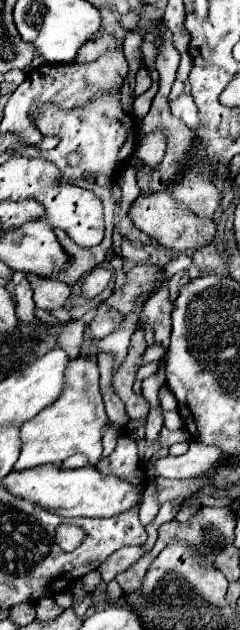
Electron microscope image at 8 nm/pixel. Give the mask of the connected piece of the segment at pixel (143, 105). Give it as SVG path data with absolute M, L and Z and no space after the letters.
M154 75L152 87L150 87L146 93L142 93L140 97L134 99L134 117L136 117L136 119L142 119L142 117L150 111L150 103L152 103L152 97L156 95L156 91L158 91L158 79L156 79L156 75Z

